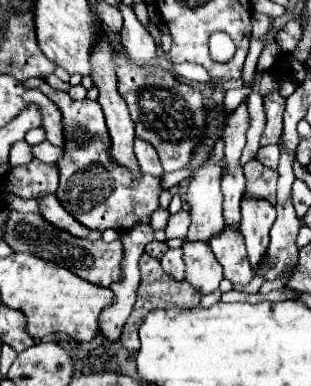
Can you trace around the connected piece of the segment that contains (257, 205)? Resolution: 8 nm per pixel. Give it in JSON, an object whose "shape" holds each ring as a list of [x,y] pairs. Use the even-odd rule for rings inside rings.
{"shape":[[[242,199],[242,219],[240,219],[240,231],[246,241],[248,259],[252,267],[260,267],[268,243],[270,243],[270,227],[276,219],[276,209],[264,199]]]}

